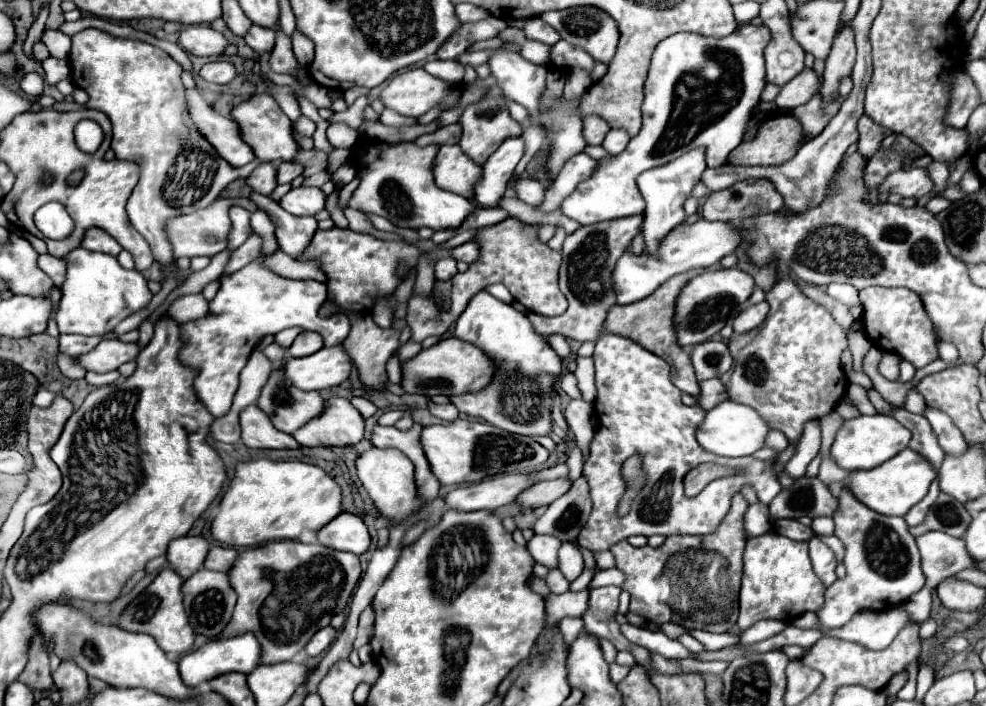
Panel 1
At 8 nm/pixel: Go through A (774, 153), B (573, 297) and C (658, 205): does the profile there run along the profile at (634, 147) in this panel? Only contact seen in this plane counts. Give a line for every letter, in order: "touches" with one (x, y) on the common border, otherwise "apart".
A: touches (733, 150)
B: touches (611, 218)
C: touches (664, 165)

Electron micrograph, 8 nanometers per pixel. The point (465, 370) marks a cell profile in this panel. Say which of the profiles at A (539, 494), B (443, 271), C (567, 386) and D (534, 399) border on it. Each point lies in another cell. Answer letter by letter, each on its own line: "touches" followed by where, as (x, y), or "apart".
A: apart
B: apart
C: apart
D: touches (487, 355)

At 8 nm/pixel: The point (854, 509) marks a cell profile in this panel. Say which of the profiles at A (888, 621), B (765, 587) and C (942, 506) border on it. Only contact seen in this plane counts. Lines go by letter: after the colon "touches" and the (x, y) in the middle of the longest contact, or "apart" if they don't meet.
A: touches (843, 624)
B: touches (824, 602)
C: touches (910, 532)

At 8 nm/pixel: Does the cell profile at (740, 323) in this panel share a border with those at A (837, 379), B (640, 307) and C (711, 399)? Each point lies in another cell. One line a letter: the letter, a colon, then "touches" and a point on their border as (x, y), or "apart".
A: touches (760, 323)
B: apart
C: apart

